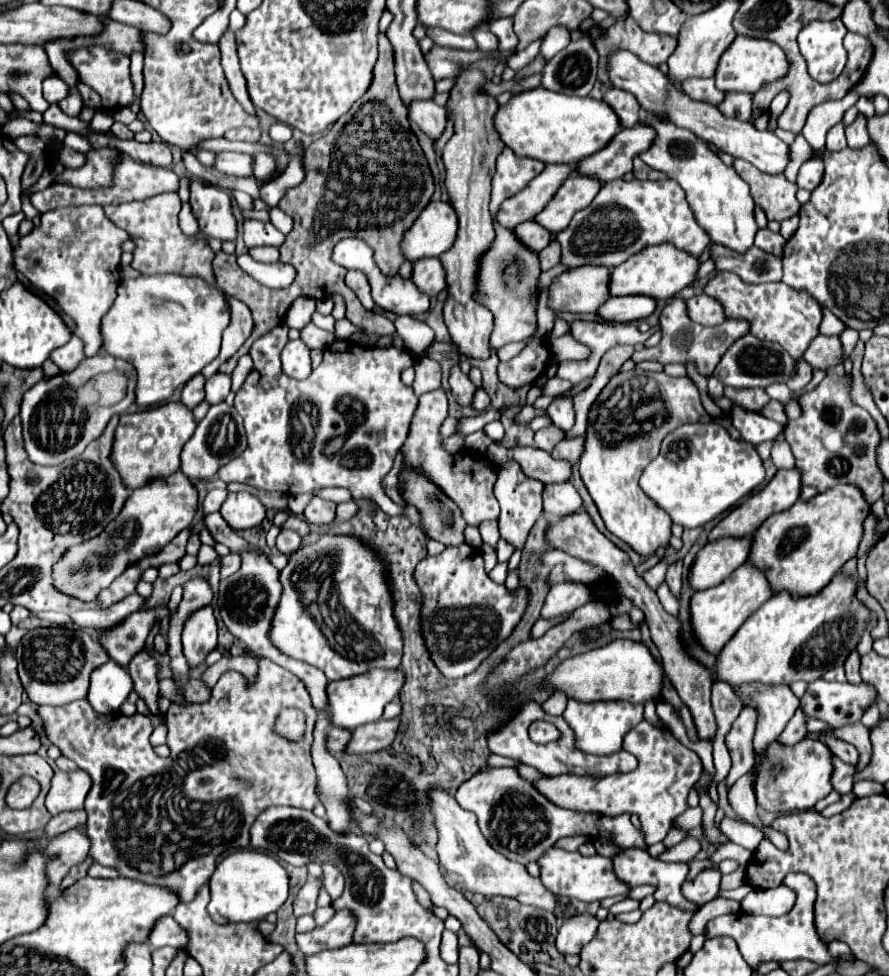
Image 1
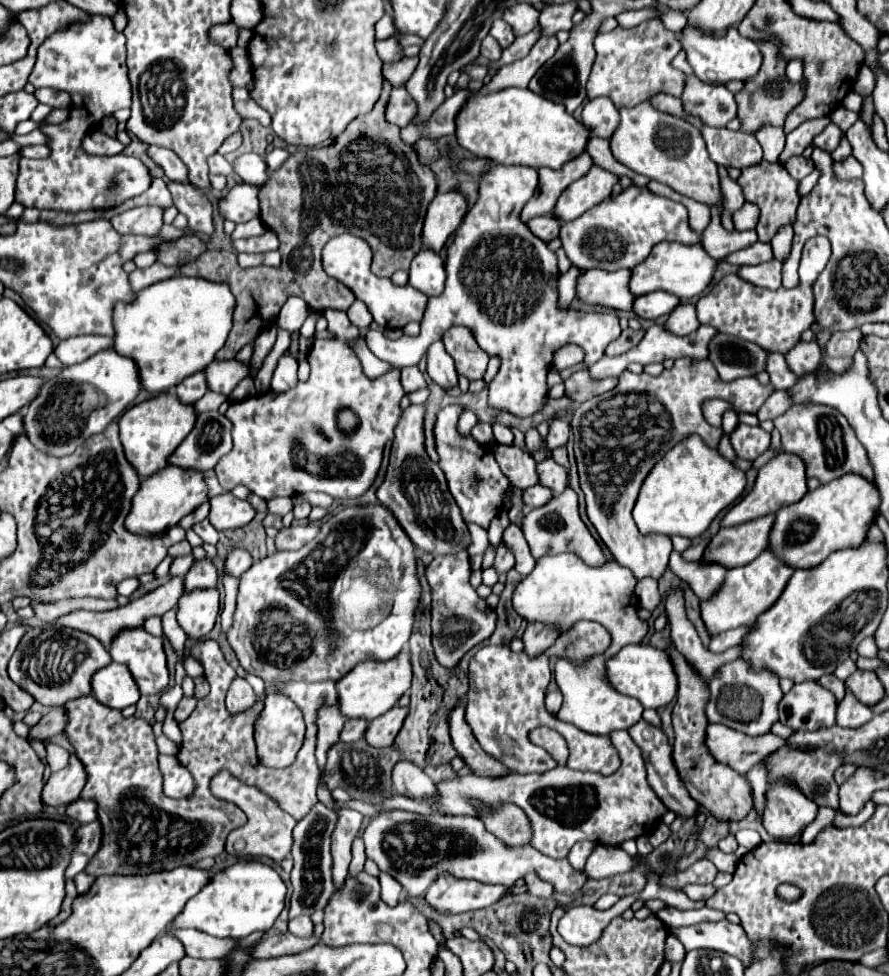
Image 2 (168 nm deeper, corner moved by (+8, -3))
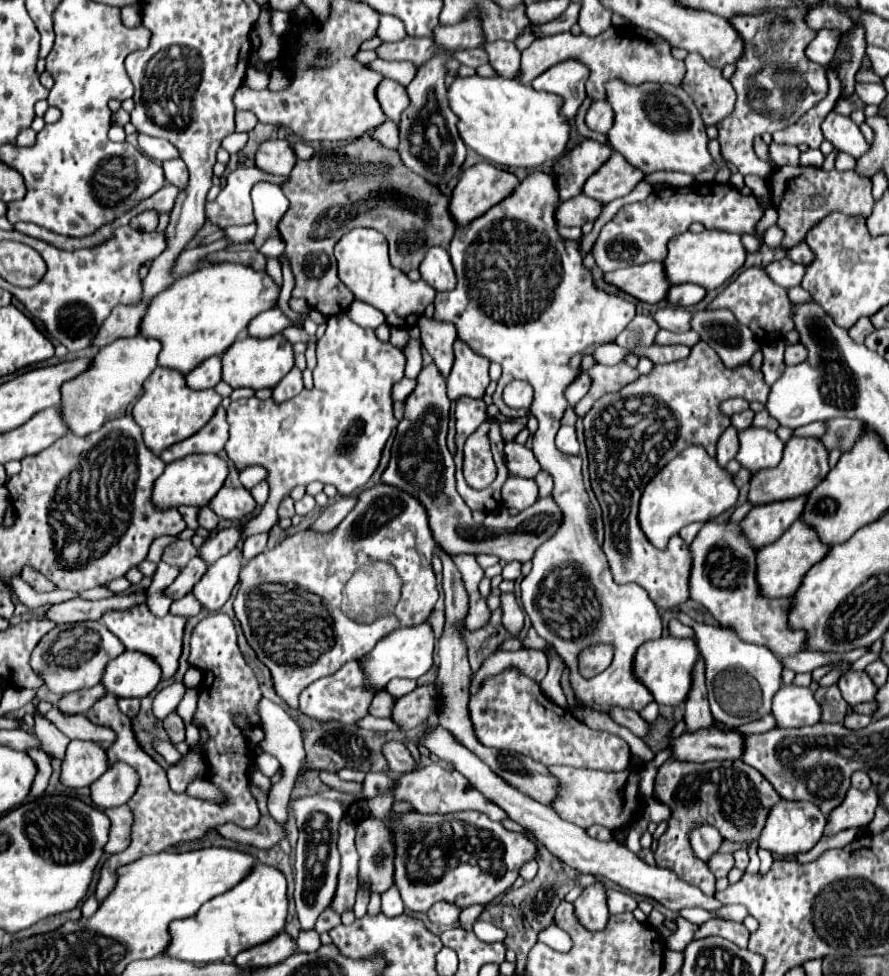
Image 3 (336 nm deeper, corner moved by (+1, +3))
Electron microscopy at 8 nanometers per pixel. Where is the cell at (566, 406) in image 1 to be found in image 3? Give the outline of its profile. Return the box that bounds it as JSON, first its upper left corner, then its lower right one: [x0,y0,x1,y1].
[555,425,579,455]

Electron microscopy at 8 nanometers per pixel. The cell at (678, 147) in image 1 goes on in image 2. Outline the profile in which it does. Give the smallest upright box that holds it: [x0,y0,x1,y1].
[610,101,722,203]

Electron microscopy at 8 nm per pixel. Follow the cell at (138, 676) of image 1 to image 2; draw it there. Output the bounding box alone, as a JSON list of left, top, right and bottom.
[108,627,168,695]

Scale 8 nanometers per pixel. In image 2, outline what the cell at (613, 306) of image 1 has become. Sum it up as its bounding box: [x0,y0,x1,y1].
[634,291,680,319]

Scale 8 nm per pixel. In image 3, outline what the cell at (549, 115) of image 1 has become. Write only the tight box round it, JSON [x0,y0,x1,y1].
[449,77,571,169]

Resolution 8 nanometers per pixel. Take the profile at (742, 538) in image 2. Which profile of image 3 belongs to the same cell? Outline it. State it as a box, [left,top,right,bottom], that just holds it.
[739,497,805,549]

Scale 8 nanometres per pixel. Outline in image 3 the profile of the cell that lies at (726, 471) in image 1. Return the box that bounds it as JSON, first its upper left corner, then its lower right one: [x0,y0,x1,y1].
[639,445,739,549]

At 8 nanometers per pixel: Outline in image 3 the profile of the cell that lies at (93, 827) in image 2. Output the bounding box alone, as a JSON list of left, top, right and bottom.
[103,805,131,853]

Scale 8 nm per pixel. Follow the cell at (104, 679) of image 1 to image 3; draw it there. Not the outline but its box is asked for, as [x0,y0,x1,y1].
[103,651,161,697]

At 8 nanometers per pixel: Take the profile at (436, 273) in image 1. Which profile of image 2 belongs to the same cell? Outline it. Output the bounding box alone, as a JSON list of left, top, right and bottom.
[410,249,446,295]

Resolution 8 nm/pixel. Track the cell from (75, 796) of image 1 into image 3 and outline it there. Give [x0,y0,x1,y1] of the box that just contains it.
[61,741,107,789]

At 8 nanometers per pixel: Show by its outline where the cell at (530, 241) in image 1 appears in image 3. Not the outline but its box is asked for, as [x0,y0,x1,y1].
[555,195,601,227]

